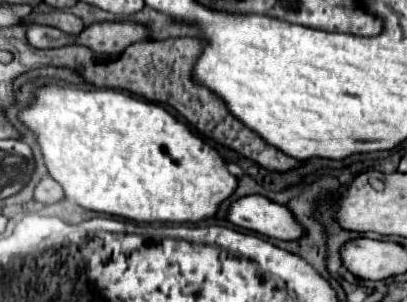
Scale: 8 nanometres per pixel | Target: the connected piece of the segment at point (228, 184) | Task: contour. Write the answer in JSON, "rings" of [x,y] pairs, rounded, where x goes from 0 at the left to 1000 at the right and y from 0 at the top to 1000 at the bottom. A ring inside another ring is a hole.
{"rings":[[[93,291],[88,331],[49,364],[49,397],[93,450],[118,576],[152,609],[167,662],[211,695],[329,735],[491,735],[521,722],[541,675],[560,662],[585,616],[585,589],[560,570],[555,530],[452,404],[428,391],[398,351],[295,298]]]}

